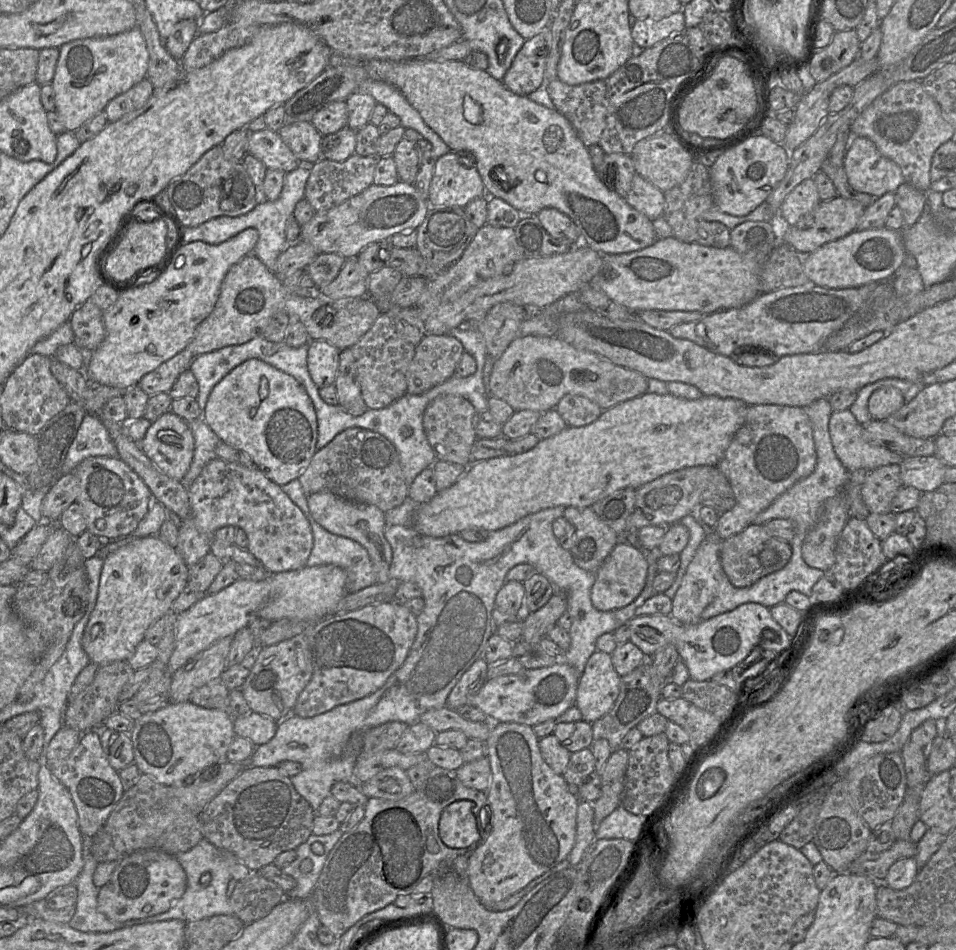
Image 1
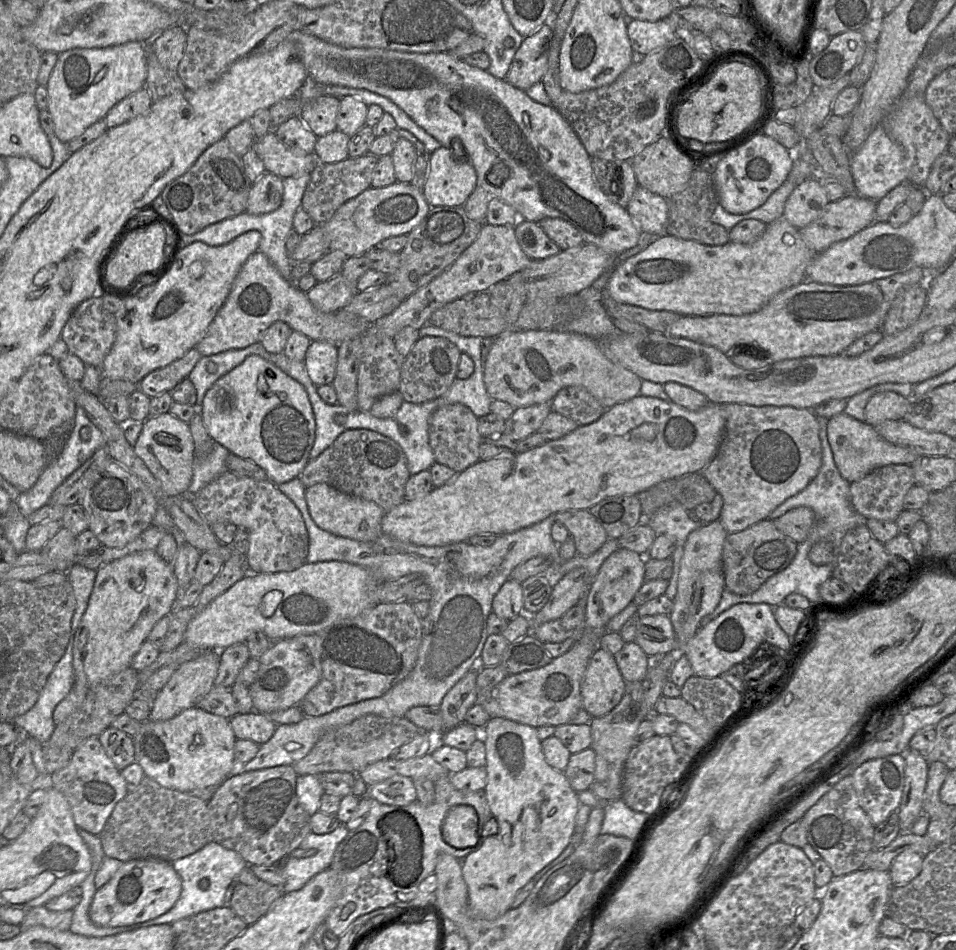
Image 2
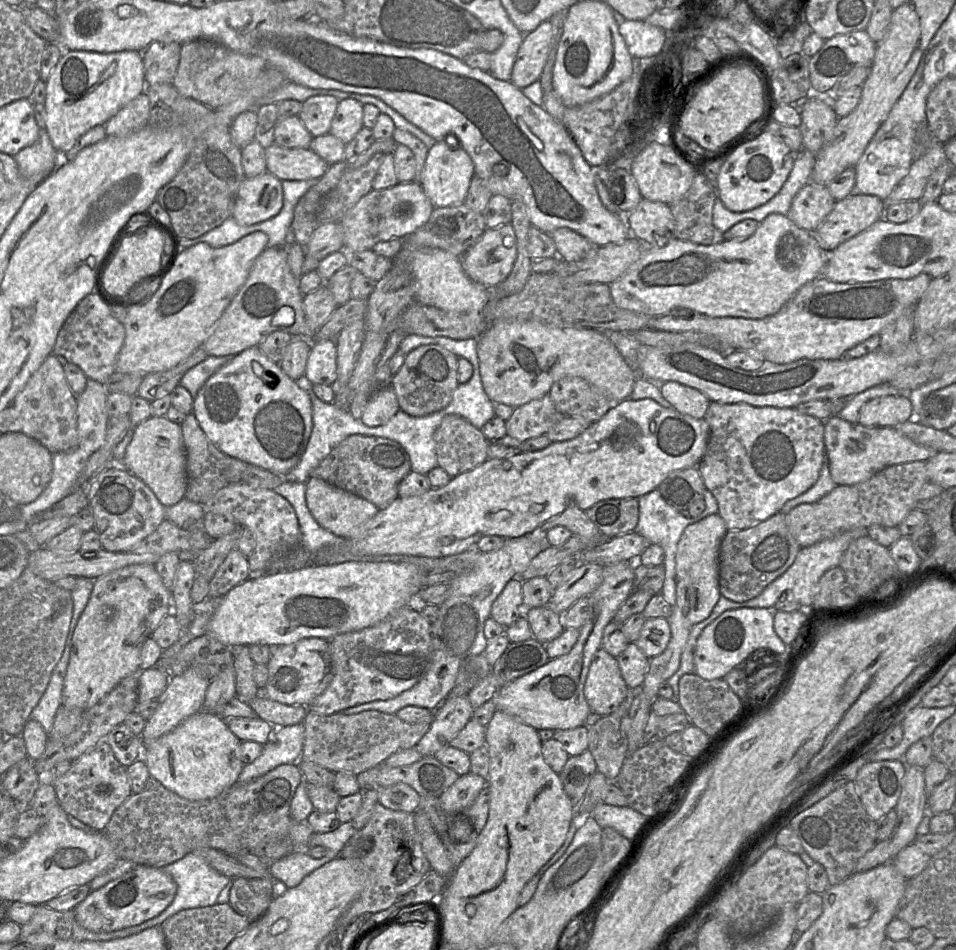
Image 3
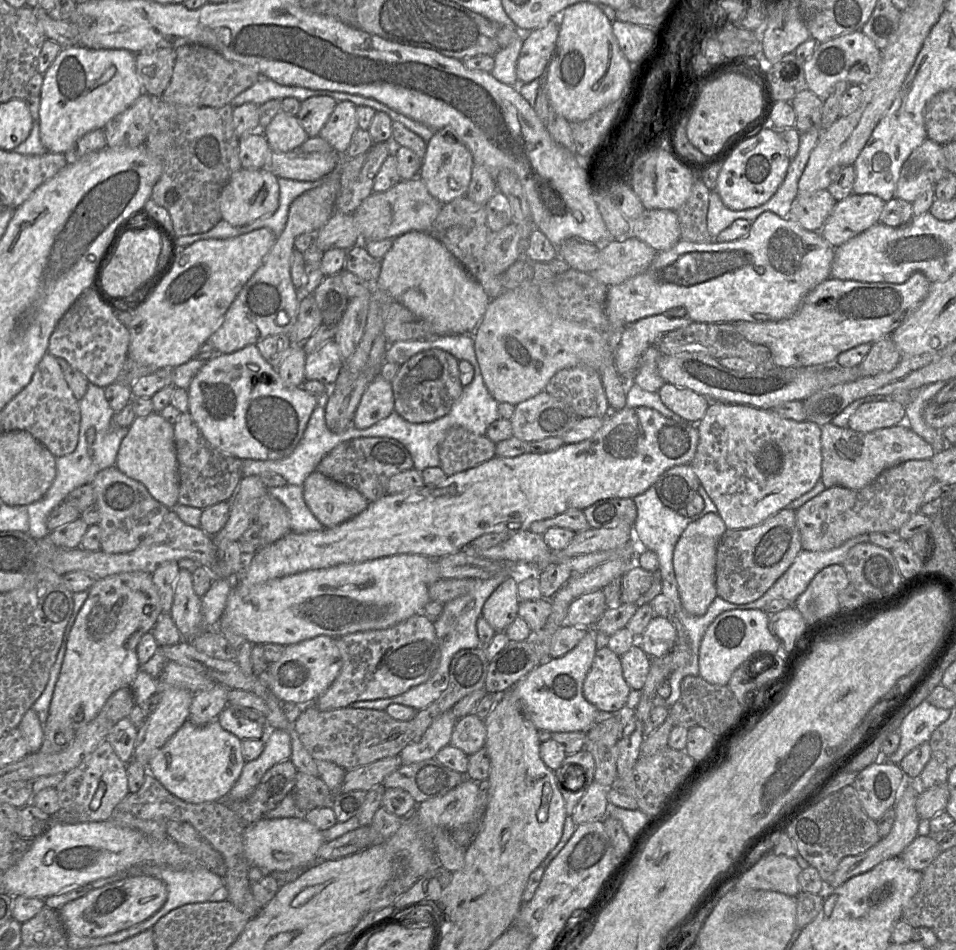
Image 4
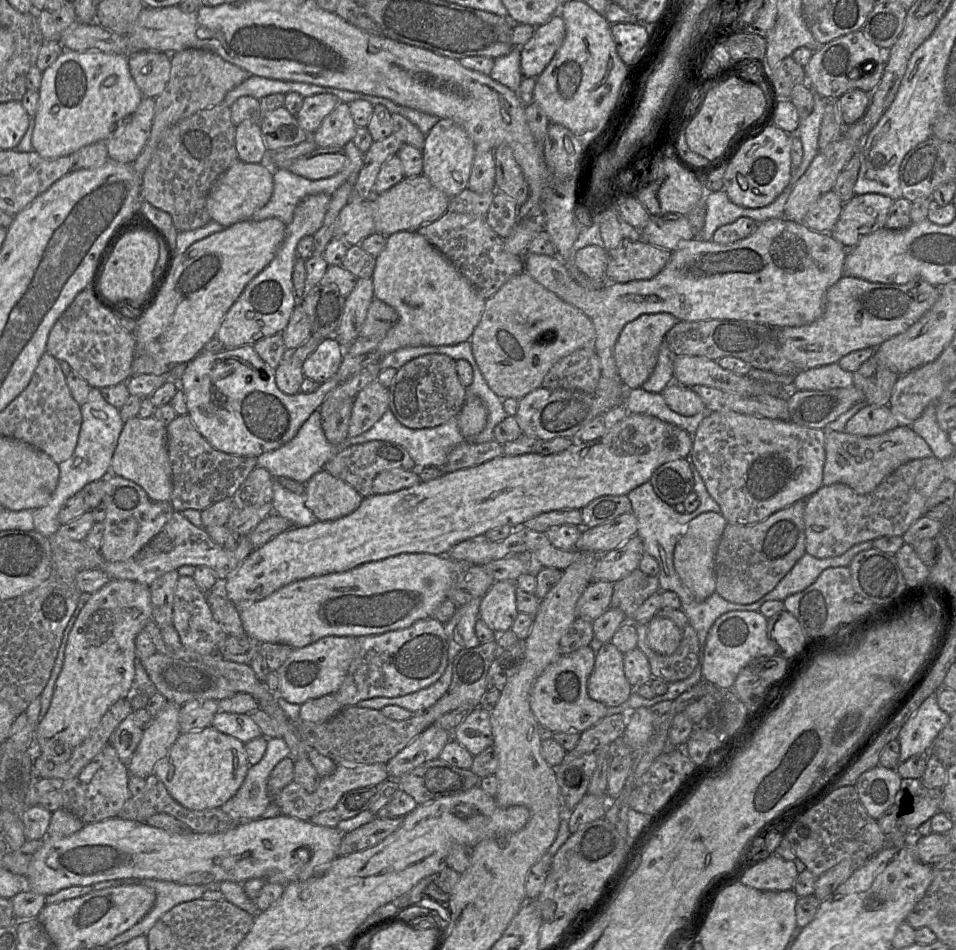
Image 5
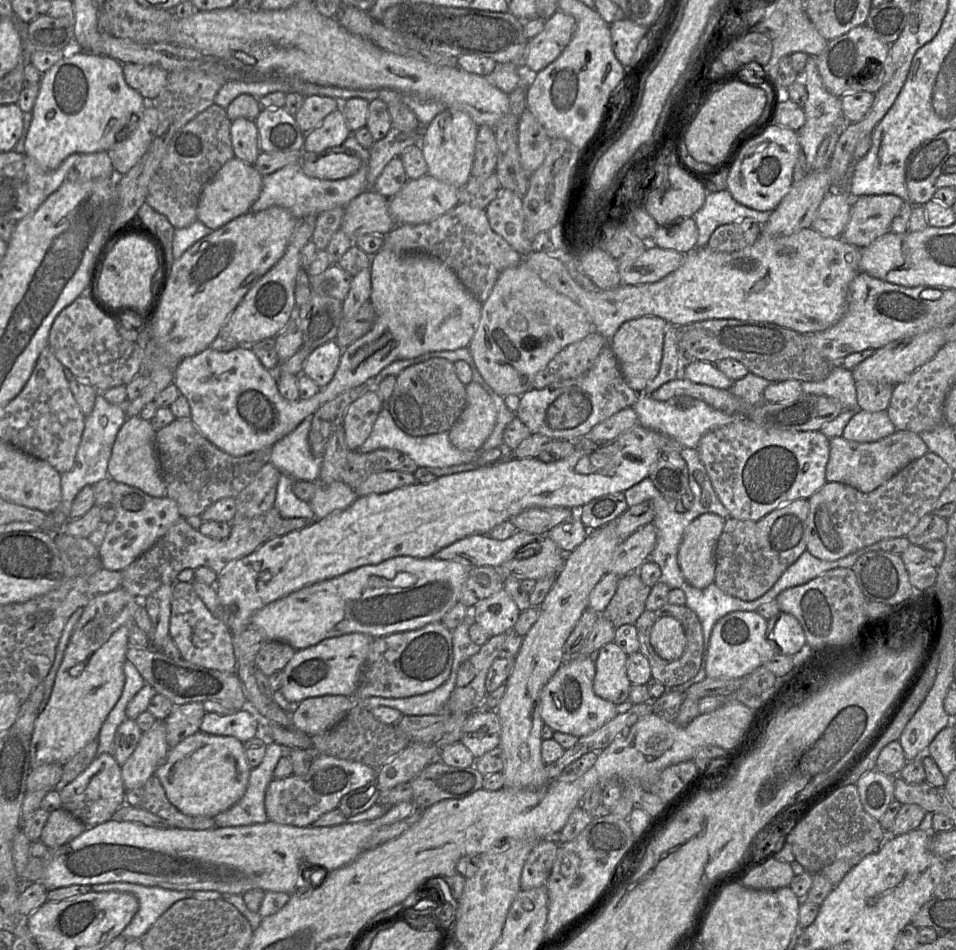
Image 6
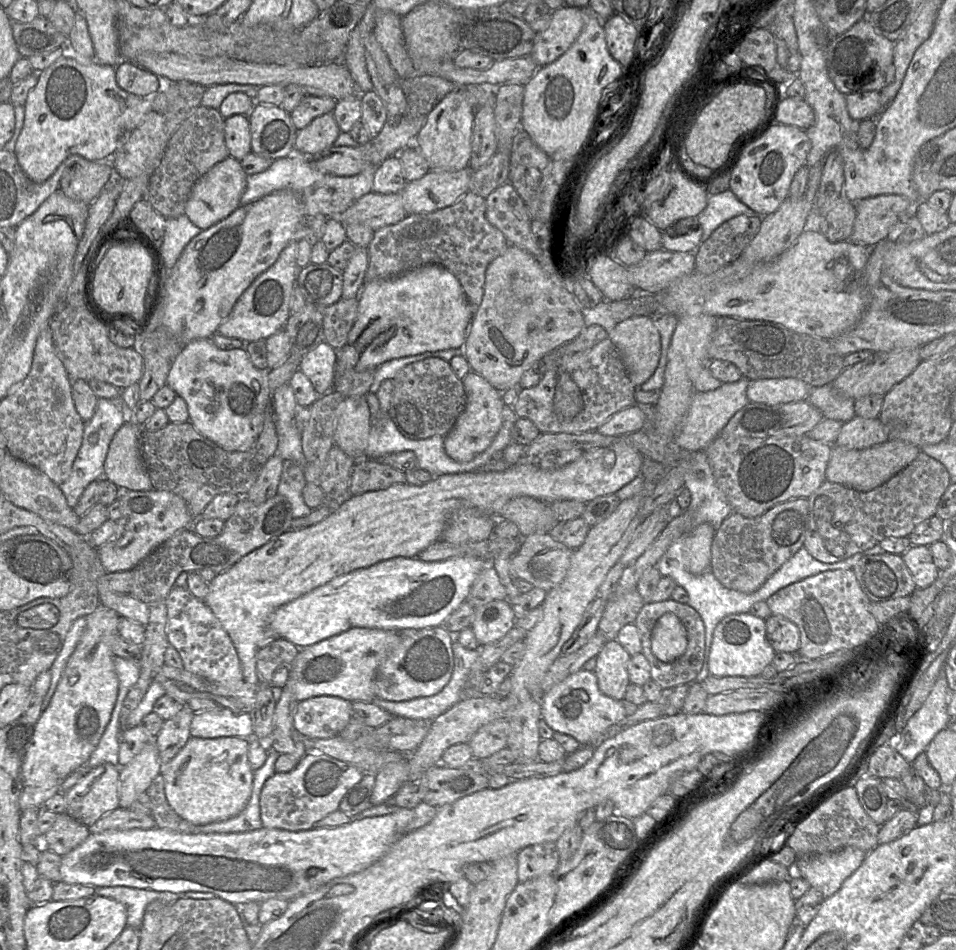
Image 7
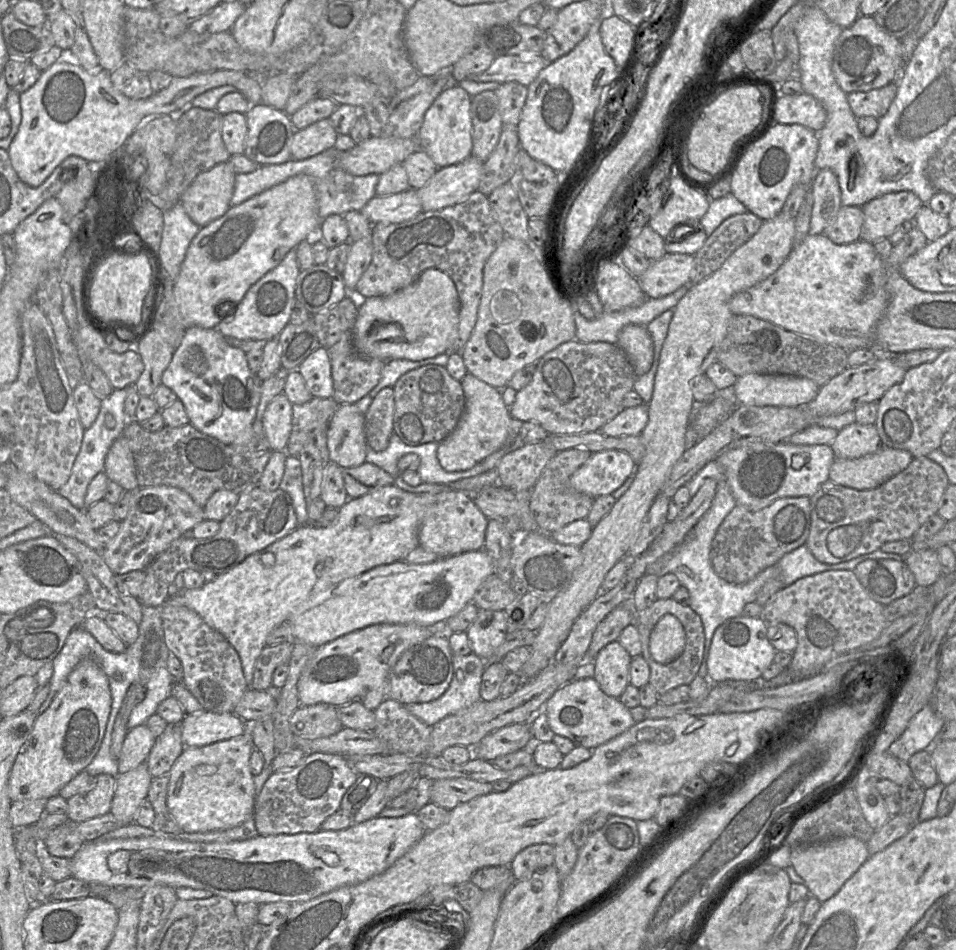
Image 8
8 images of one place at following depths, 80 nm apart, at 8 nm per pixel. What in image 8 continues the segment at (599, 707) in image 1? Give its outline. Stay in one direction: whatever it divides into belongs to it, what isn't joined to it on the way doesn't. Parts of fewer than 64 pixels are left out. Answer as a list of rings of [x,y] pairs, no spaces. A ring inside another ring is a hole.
[[[612,641],[594,658],[594,679],[608,696],[619,699],[629,683],[632,657],[619,643]]]

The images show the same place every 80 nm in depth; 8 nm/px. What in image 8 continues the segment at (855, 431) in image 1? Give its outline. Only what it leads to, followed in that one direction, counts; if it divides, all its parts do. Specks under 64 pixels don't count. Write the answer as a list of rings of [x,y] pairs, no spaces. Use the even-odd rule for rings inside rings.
[[[881,447],[879,451],[857,459],[835,458],[829,479],[856,490],[870,490],[902,472],[913,459],[906,450]]]

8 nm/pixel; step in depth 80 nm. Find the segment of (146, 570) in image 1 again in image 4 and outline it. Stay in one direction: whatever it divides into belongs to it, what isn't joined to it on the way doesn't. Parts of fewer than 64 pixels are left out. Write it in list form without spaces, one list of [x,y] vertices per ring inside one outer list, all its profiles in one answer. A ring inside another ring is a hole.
[[[141,571],[123,572],[95,581],[71,629],[49,715],[44,724],[44,733],[57,733],[68,726],[77,730],[98,715],[115,691],[132,685],[140,671],[137,655],[139,641],[146,632],[152,631],[161,613],[160,598],[152,574]]]

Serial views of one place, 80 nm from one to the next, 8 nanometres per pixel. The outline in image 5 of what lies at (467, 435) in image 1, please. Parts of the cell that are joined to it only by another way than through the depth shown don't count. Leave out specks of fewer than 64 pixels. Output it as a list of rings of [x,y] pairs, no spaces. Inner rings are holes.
[[[465,440],[448,453],[445,473],[473,468],[503,454],[502,445],[495,440],[480,444],[473,444]]]

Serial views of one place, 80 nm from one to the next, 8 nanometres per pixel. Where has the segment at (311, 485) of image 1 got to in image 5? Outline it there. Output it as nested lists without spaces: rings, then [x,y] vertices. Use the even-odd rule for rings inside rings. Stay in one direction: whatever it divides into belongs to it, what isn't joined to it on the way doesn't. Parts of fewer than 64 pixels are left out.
[[[373,440],[363,444],[351,445],[339,450],[324,466],[327,471],[336,478],[351,485],[363,498],[374,495],[374,478],[388,470],[416,470],[417,465],[402,446],[388,441]]]

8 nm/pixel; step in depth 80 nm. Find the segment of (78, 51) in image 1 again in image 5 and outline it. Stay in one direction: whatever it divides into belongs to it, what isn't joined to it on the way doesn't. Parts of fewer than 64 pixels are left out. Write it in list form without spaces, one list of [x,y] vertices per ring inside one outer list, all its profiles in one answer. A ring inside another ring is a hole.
[[[64,50],[42,71],[38,92],[32,147],[47,159],[70,156],[84,146],[106,141],[117,125],[135,112],[143,97],[130,74],[127,56],[100,51]]]

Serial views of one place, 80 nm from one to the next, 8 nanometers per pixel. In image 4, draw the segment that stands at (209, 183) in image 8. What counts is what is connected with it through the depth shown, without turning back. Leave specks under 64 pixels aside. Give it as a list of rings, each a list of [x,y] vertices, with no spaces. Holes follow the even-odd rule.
[[[269,168],[236,171],[222,188],[219,208],[222,220],[232,226],[245,226],[262,216],[270,216],[279,206],[278,178]]]

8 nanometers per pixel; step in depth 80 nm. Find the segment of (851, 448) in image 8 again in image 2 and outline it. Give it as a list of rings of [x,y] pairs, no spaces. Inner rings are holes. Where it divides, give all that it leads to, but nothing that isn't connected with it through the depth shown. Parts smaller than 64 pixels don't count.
[[[895,392],[878,393],[868,400],[864,408],[864,423],[877,426],[887,420],[903,420],[911,407],[907,398]]]

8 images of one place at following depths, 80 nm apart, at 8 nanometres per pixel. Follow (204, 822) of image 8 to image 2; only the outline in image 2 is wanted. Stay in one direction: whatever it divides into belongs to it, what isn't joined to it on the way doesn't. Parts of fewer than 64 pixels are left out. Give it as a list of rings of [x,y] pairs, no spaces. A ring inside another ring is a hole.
[[[194,706],[168,720],[143,722],[140,730],[133,737],[135,762],[142,767],[146,777],[169,789],[192,792],[218,787],[236,770],[234,751],[236,740],[230,719]]]

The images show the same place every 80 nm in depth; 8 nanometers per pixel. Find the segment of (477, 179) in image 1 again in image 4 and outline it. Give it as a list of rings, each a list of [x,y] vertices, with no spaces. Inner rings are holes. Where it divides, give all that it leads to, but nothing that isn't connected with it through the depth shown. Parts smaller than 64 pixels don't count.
[[[435,131],[431,139],[426,142],[426,152],[418,177],[436,200],[441,204],[446,204],[466,195],[473,165],[473,157],[462,142],[455,139],[448,131]]]

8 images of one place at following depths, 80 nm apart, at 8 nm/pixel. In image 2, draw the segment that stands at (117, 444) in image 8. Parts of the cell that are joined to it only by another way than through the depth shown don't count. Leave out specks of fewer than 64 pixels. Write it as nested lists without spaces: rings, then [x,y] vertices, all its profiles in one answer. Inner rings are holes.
[[[169,412],[150,416],[143,422],[142,430],[133,448],[167,496],[173,497],[187,492],[192,480],[195,457],[194,441],[188,423]]]

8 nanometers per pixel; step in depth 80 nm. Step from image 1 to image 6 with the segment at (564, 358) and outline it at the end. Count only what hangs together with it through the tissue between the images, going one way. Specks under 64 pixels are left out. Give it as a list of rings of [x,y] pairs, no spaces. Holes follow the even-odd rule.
[[[524,261],[503,270],[482,304],[477,329],[468,345],[476,368],[498,395],[521,396],[533,388],[538,371],[563,348],[594,331],[586,311],[556,292]]]

